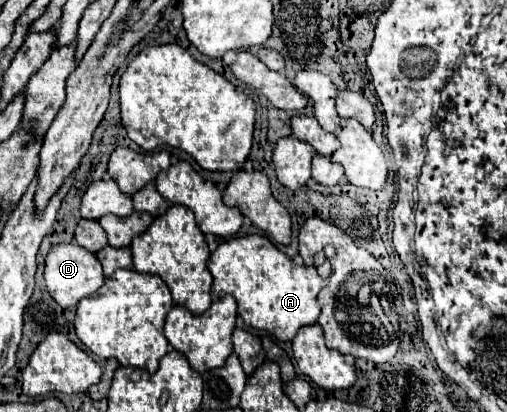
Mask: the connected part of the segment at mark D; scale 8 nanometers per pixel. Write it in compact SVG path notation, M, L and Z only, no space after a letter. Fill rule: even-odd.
M75 242L69 244L57 244L49 250L45 258L45 282L47 292L53 296L53 300L63 306L77 306L77 302L85 296L95 294L105 280L105 274L101 270L101 264L93 252L87 252L85 248L79 248Z

